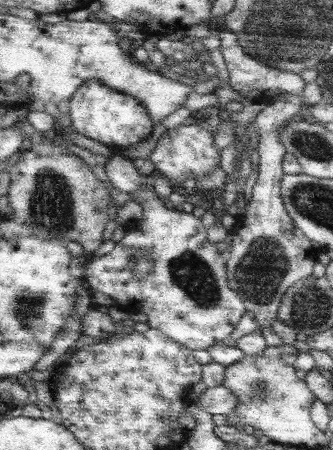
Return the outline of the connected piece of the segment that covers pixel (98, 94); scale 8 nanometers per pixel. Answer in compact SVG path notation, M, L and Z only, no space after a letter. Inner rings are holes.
M87 80L77 90L77 96L73 96L73 100L69 100L69 104L71 104L69 114L73 118L71 132L83 134L103 146L109 146L111 150L121 148L121 146L129 148L137 142L147 140L151 136L151 132L155 130L155 126L159 124L141 100L109 88L101 80Z

